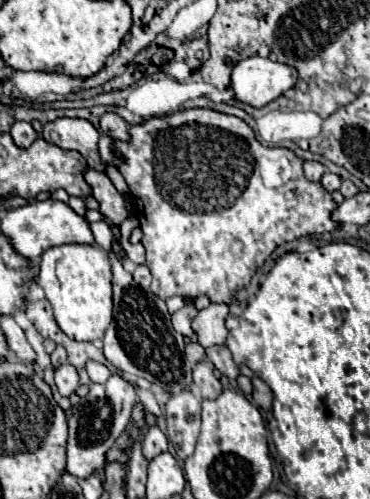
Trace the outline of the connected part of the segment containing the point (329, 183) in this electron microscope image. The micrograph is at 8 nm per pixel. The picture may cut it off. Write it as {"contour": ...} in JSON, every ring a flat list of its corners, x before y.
{"contour":[[325,173,325,175,321,177,321,185,323,185,329,193,333,193,333,191,337,191,337,189,341,187,341,177,335,175,335,173]]}

